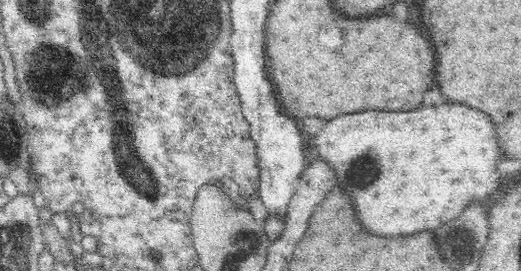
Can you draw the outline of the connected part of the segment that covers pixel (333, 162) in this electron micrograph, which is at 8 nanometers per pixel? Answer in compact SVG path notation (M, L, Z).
M462 104L422 106L422 108L416 108L412 112L368 110L368 112L346 114L338 116L338 118L328 119L326 124L322 126L320 134L314 138L307 138L307 142L310 149L318 154L317 158L325 160L325 163L333 170L338 170L336 172L336 180L338 180L338 186L342 186L340 190L346 196L350 196L350 200L356 206L356 216L358 216L360 224L364 226L366 232L370 232L374 236L408 236L408 234L416 234L416 232L422 232L422 230L436 230L442 224L446 224L448 220L456 218L472 200L482 200L482 198L490 196L500 186L500 176L494 174L496 172L496 164L500 160L500 148L498 148L494 124L482 112L476 112L476 110L472 110L468 106L462 106Z

